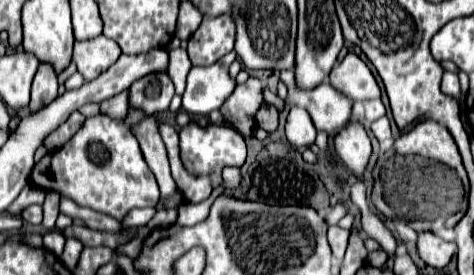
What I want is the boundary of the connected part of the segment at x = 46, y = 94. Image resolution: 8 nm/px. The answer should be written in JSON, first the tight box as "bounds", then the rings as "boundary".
{"bounds":[29,63,57,113],"boundary":[[[41,63],[37,73],[35,73],[35,79],[33,79],[29,113],[41,111],[43,107],[47,107],[55,99],[57,99],[57,77],[55,77],[55,71],[49,65]]]}

